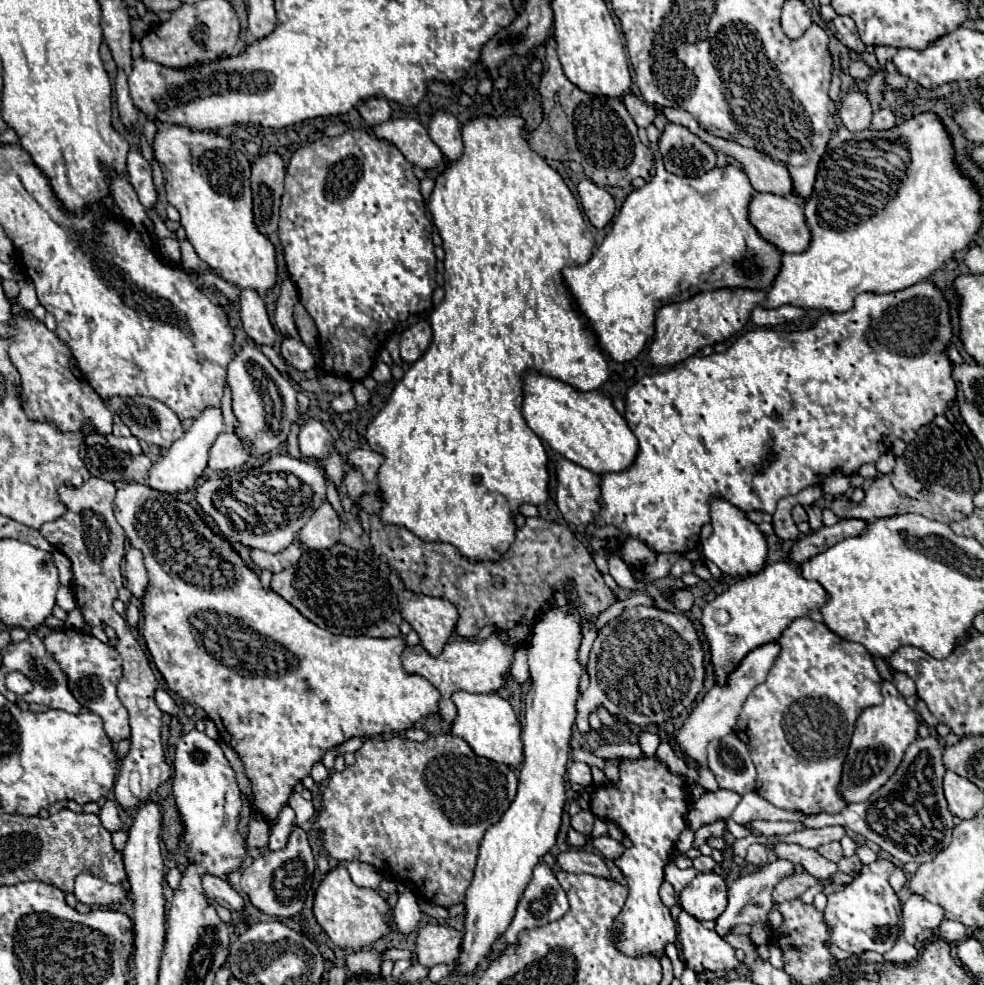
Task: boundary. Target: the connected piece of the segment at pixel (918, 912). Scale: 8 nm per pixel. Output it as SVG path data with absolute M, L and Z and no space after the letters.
M912 895L902 907L902 937L908 943L916 943L918 935L926 931L936 933L942 919L946 919L942 907L926 901L920 895Z

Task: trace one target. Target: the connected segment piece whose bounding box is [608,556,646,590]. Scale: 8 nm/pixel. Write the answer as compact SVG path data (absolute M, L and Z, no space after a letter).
M611 557L608 560L608 568L610 575L620 587L631 590L645 590L646 585L634 580L631 570L620 557Z

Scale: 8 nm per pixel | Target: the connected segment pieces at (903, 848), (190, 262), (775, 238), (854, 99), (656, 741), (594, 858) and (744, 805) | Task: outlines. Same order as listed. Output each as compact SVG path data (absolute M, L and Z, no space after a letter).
M918 737L908 749L906 755L896 769L896 773L888 779L888 783L872 793L862 803L850 803L838 815L810 815L802 821L804 827L826 827L826 825L842 825L868 841L876 843L882 851L898 859L900 863L924 863L936 857L938 851L948 847L954 823L952 815L946 809L946 799L942 793L942 777L946 769L942 765L942 747L936 737Z
M188 239L180 241L180 251L182 251L182 265L184 265L184 267L210 271L210 267L208 267L208 265L204 265L204 261L196 255L196 251L194 251L194 247L190 245L190 241L188 241Z
M754 193L748 205L748 219L752 221L760 237L764 237L764 241L776 245L776 249L784 253L802 253L810 243L810 231L804 221L804 211L790 197L772 195L772 193Z
M848 93L840 107L840 119L848 131L864 131L870 127L872 109L870 101L862 93Z
M644 731L644 733L638 735L638 741L636 741L636 743L638 743L640 749L644 751L644 755L654 755L656 749L658 749L658 745L660 745L662 741L668 741L668 739L666 739L666 737L660 737L658 733Z
M568 849L566 853L558 855L558 865L562 871L568 873L590 873L594 877L610 877L610 871L606 867L606 861L596 853L588 849Z
M754 791L742 795L742 801L738 803L738 807L734 809L734 813L730 815L736 823L746 825L748 821L754 819L766 819L766 821L800 821L806 815L804 813L794 813L794 811L782 811L774 805L770 805L768 801L764 801L762 797L758 797Z

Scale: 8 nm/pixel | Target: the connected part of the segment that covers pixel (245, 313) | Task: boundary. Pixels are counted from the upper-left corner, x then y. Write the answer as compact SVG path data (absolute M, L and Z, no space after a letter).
M240 291L240 319L246 335L258 345L274 345L276 331L268 319L262 297L256 291Z

